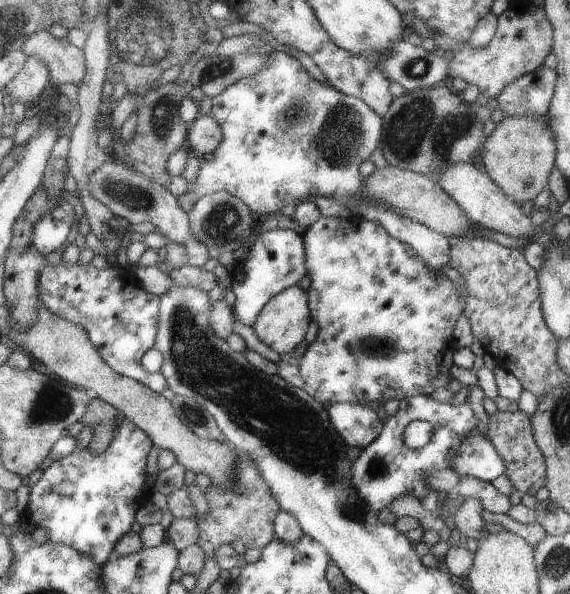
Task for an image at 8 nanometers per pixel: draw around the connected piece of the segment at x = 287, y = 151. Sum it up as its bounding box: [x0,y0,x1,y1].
[187,51,449,271]

